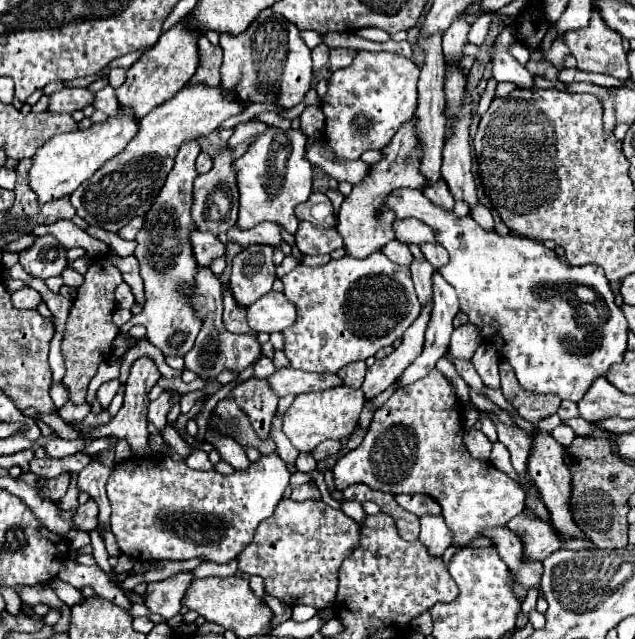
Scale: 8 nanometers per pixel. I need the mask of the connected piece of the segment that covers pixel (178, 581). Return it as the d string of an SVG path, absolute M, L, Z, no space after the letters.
M181 571L171 575L169 579L149 583L147 593L145 593L145 605L153 611L159 613L165 619L171 619L173 615L179 613L181 609L181 599L191 585L193 573L191 571Z

